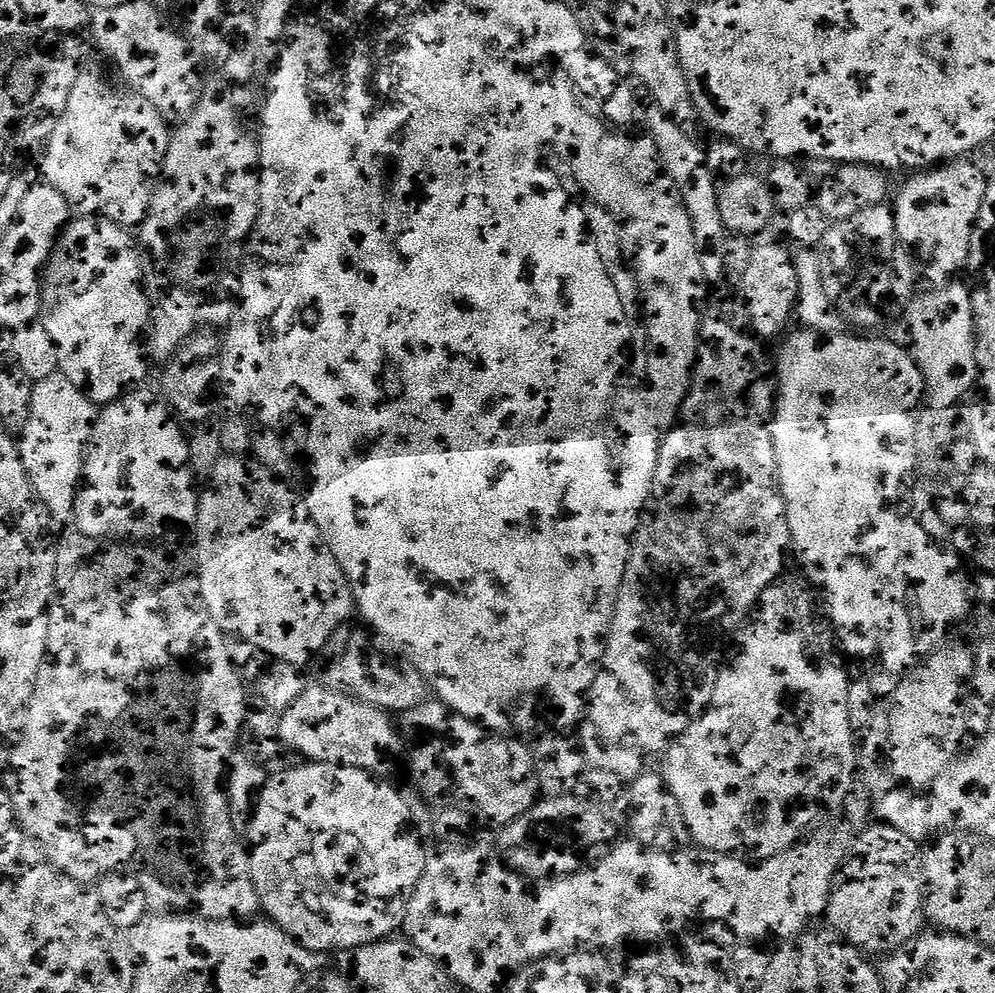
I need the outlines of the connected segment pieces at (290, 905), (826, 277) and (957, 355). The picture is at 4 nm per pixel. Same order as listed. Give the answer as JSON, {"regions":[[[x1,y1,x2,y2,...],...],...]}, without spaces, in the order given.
{"regions":[[[300,762,296,767,288,766,284,770,285,772,276,773,273,771,269,775,256,800,252,821,246,829,246,840,250,845,250,870,263,915,280,927,287,936,292,936,312,952,321,954,339,954,345,948,357,948,363,944,372,944,375,940,387,940,393,934,399,933,408,909,408,899,418,886,418,878,422,878,426,855,423,844,425,841,410,827,409,801,404,801,390,785,384,784,388,782,381,782,377,777,357,768,344,768,340,764]],[[887,203,870,206,866,210,858,210,854,218,837,220,829,223,826,238,822,245,822,263,820,273,822,282,826,286,828,303,836,308,853,324,853,329,868,330,880,324,880,307,890,296,890,278,892,277,892,259,898,250,898,237,896,234,896,213]],[[948,282,943,286,933,287,932,292,921,291,914,297,907,308,903,309,904,324,908,327,907,347,912,353,914,362,924,379,925,405,932,407,933,413,950,410,959,405,959,400,978,384,978,369,976,367,976,323,972,313,972,293,969,285]]]}

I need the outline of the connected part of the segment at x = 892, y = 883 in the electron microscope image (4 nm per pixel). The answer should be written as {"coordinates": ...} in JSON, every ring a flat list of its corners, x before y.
{"coordinates":[[879,822,873,823,871,826,865,827,852,843,852,850,848,853,848,857,844,860,844,865,836,874,836,882,832,886,832,893,828,899,828,911,826,920,829,920,831,931,837,932,840,939,847,940,849,944,853,944,855,948,859,948,861,952,872,958,880,958,890,952,896,952,903,944,911,944,917,936,920,935,926,924,924,915,924,870,922,867,922,848,917,841,906,838,906,834,902,834,902,830,894,830,894,826,882,824]]}

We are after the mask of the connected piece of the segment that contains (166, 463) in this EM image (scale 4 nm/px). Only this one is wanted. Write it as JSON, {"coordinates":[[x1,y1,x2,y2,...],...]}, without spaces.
{"coordinates":[[129,390,119,400,115,400,112,404,103,405,99,409,95,424,92,425,92,437,88,443,88,450,84,458,84,475,80,491,76,494,72,519,75,531,95,540,105,542,160,542,163,536,168,536,171,532,180,532,183,528,191,529,196,522,198,488,195,488,197,485,194,483,192,467,188,464,190,450,188,449,188,436,185,429,181,427,176,417,168,411,168,406,163,399,157,398,155,395,152,397,148,392,136,391,140,390]]}

